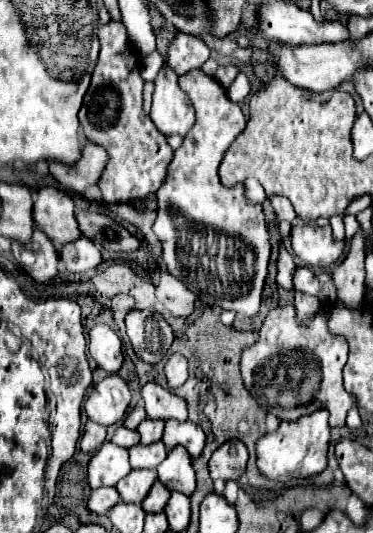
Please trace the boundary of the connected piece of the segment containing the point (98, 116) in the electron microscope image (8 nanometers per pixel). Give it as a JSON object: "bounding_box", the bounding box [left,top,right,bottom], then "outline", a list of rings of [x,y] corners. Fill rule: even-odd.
{"bounding_box":[80,19,172,205],"outline":[[[110,19],[98,29],[100,55],[92,73],[90,89],[80,109],[80,125],[88,141],[102,145],[108,153],[108,165],[98,183],[102,199],[110,205],[132,203],[154,195],[166,179],[166,169],[172,161],[172,147],[158,133],[152,119],[142,111],[142,71],[140,57],[130,47],[128,31],[122,21]]]}

